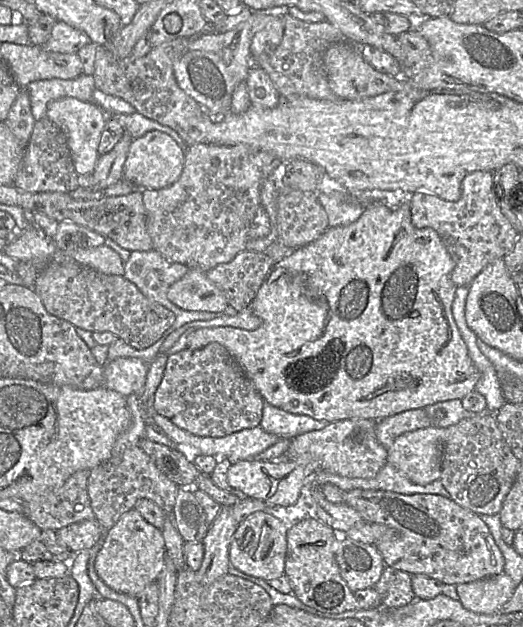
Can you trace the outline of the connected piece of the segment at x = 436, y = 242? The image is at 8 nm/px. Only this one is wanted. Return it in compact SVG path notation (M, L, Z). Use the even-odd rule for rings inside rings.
M408 196L399 206L389 206L380 201L369 204L357 221L347 226L328 228L315 241L291 250L289 255L275 263L249 308L262 320L259 328L245 330L213 327L187 331L189 332L186 336L187 349L200 349L213 342L222 345L252 381L264 402L292 414L306 415L329 423L344 419L380 420L408 410L423 409L439 402L462 400L475 390L480 373L469 356L467 345L452 313L452 304L458 288L451 278L455 264L434 229L419 229L412 224Z

